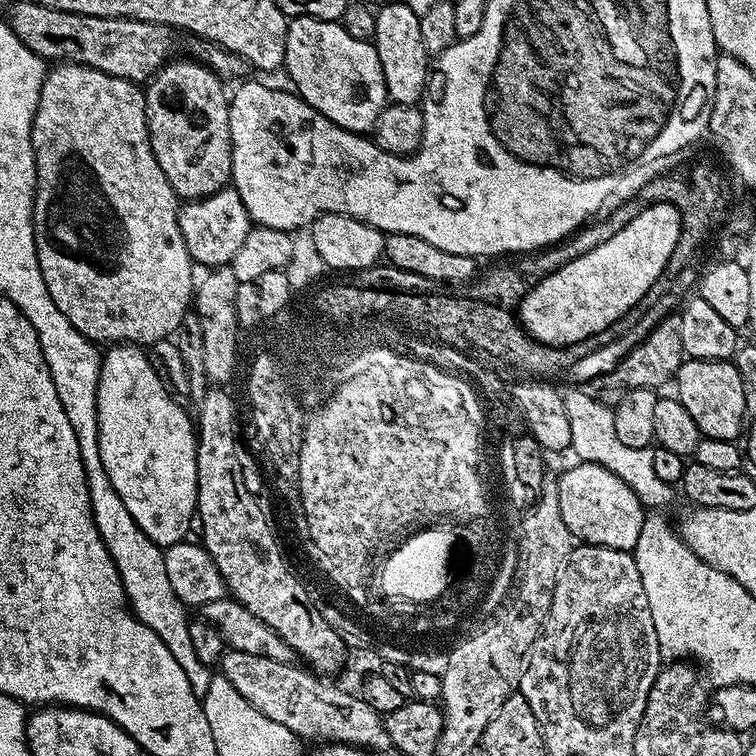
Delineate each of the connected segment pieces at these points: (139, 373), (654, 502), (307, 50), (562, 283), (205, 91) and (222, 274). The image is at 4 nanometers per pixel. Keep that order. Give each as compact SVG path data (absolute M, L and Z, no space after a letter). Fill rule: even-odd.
M127 342L109 347L103 353L100 362L100 377L98 378L98 390L96 391L96 425L98 426L98 450L102 458L102 466L110 478L110 486L122 500L122 506L130 510L130 518L138 522L138 526L145 534L150 537L155 544L167 546L169 544L179 544L185 539L188 527L193 527L194 517L197 515L196 510L196 491L198 490L198 474L196 473L196 428L194 420L184 413L185 409L181 405L175 404L162 390L162 382L158 382L158 374L154 374L154 366L150 366L147 351L143 347L129 344Z
M572 386L563 393L566 414L570 417L571 451L576 452L577 461L596 463L612 471L636 492L645 509L660 510L663 504L672 500L673 485L662 482L654 474L654 458L650 454L638 454L637 449L626 446L618 439L614 431L614 414L609 405L595 400L588 392L582 392L579 387Z
M289 19L283 71L288 72L291 87L301 100L348 132L371 133L389 103L376 45L371 39L354 38L335 20Z
M652 202L641 207L640 213L629 224L622 226L618 234L606 238L602 246L566 262L558 270L541 276L540 281L532 285L529 292L523 293L518 301L519 324L532 339L558 348L607 333L612 324L626 315L662 274L664 267L670 262L674 246L678 246L679 230L680 211L673 204Z
M191 58L173 59L164 65L151 80L144 92L144 113L148 119L148 137L162 166L162 174L170 182L181 201L205 200L215 192L229 187L232 178L232 143L230 142L229 97L224 96L225 81L216 76L205 64L197 64Z
M230 266L223 268L209 268L203 273L205 276L199 277L194 288L194 311L198 322L202 326L202 339L204 340L202 362L206 366L206 374L209 381L224 382L236 372L236 335L242 332L236 313L236 299L238 298L238 278L234 278L234 270Z

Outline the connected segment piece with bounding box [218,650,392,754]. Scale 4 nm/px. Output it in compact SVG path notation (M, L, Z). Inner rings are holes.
M231 650L225 651L218 661L219 675L224 676L226 682L230 682L230 686L234 686L234 690L238 690L238 694L242 694L242 698L246 698L250 706L254 706L254 710L266 714L270 722L278 722L278 726L286 726L286 730L290 730L298 738L303 738L305 741L320 740L316 742L329 744L349 744L355 748L365 748L370 754L389 751L392 748L390 738L384 729L381 713L375 712L371 706L366 706L366 702L362 702L359 694L352 693L351 696L350 693L343 692L338 685L331 684L328 681L331 679L321 678L307 667L296 667L295 663L283 664L274 662L274 658L262 658Z

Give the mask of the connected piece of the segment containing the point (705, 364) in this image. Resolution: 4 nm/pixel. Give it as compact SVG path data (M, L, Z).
M685 359L674 377L675 399L686 406L690 418L698 426L701 437L735 441L741 435L744 418L744 391L742 378L731 362L726 360Z

